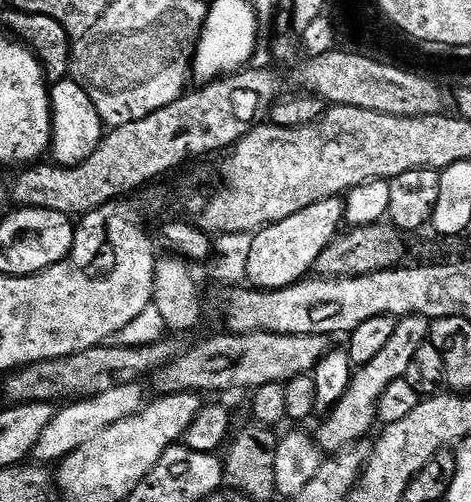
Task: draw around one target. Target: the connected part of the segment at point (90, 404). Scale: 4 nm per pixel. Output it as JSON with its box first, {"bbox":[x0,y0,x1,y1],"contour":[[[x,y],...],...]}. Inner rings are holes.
{"bbox":[32,383,147,466],"contour":[[[140,383],[115,386],[111,390],[100,392],[98,396],[87,396],[68,403],[65,407],[62,407],[65,408],[62,412],[60,409],[54,415],[47,430],[43,430],[43,438],[39,438],[32,459],[45,466],[56,465],[75,450],[79,450],[79,446],[91,442],[91,438],[95,438],[97,434],[107,430],[115,422],[119,422],[128,416],[134,416],[136,412],[141,411],[147,400],[147,397],[141,393],[141,387]]]}

